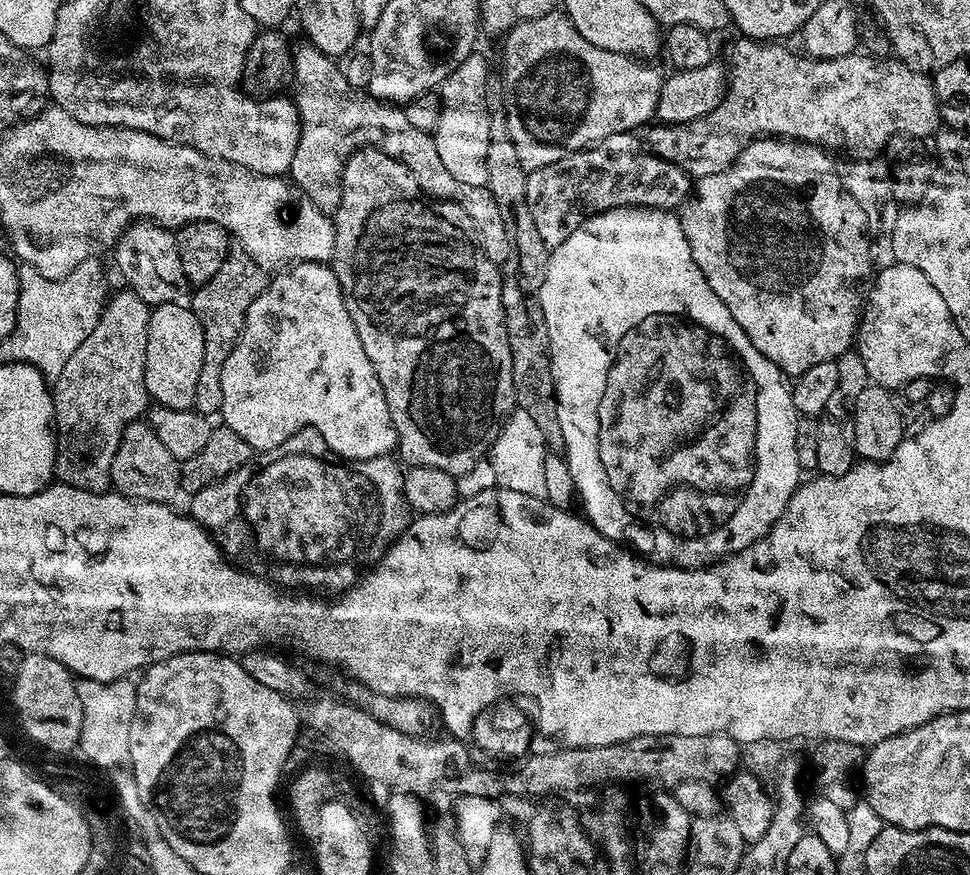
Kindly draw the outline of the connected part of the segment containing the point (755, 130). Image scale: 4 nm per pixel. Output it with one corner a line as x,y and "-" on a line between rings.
740,38
737,39
737,41
737,44
732,44
728,48
728,60
726,59
727,67
730,69
728,90
724,93
722,102
718,106
714,106
714,110
710,110
710,114
706,114
702,118
698,118
689,124
655,126
656,128
649,127
647,129
647,132
649,132
648,136
646,135
646,143
648,147
651,148
652,153
655,154
655,156
662,157
666,162
674,162
683,172
688,173
688,175
693,178
726,171
727,168
736,161
740,151
742,151
753,138
801,140
804,144
817,144
818,147
831,150
833,153
849,152
849,157
851,157
852,160
870,160
879,157
881,153
887,149
890,141
896,136
928,138
941,127
940,103
936,101
936,86
933,77
913,68
910,64
904,63
904,61
899,58
891,58
892,60
875,60
872,56
860,56
861,53
859,51
854,51
851,52
849,56
834,58
833,60
813,60
803,54
797,54
797,56
795,56
790,49
783,48
785,45
780,42
761,42
747,38

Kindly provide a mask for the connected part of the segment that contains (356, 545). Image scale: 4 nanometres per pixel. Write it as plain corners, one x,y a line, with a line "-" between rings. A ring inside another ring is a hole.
304,428
301,432
295,432
286,442
282,442
282,446
271,448
270,451
257,455
255,459
243,464
238,470
226,474
226,478
222,478
216,484
206,486
201,492
195,493
191,497
190,515
197,524
202,525
204,530
211,534
212,539
219,544
221,553
227,556
231,563
251,572
253,577
263,578
273,585
283,586
288,590
311,590
316,594
325,594
324,592
340,594
353,587
356,581
361,579
365,569
373,562
379,561
380,557
385,555
388,549
403,537
409,527
410,509
404,500
402,468
395,459
393,459
394,461
392,459
391,455
387,455
369,460
344,460
337,452
329,450
322,434
318,434
313,428

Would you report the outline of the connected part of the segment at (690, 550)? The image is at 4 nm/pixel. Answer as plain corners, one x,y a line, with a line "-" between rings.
615,208
582,222
582,226
578,226
578,230
574,230
574,234
570,234
570,238
566,238
566,242
562,242
562,246
551,249
549,266
546,270
545,282
542,283
539,302
548,331
548,351
552,357
552,377
556,383
558,422
562,426
562,438
564,439
563,455
566,457
570,475
574,480
579,507
584,507
585,513
583,512
583,515
586,517
587,523
595,526
596,530
604,535
604,539
612,541
613,545
623,546
633,553
639,554
645,561
667,566
672,570
707,569
709,564
717,563
718,558
734,556
742,550
753,547
764,538
767,532
772,531
772,527
780,522
782,514
788,508
790,498
802,483
802,477
800,477
802,469
798,466
798,454
794,454
794,437
798,430
800,416
794,406
790,380
782,369
774,366
774,362
770,362
770,358
766,358
762,354
758,354
758,350
754,350
754,342
750,342
750,338
746,338
746,334
742,334
742,326
738,326
738,322
734,322
730,310
726,310
726,306
722,306
722,298
718,298
718,294
714,294
714,290
710,290
710,282
706,282
702,270
698,270
698,262
694,262
694,254
690,254
690,242
686,242
686,234
680,225
680,217
675,211
664,212
660,208

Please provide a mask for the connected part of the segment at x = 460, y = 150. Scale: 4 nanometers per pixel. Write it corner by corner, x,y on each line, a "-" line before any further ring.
479,54
468,56
458,70
454,70
442,81
438,89
440,93
440,113
438,114
438,126
434,133
434,139
438,146
438,158
442,158
446,170
450,175
458,178
458,182
466,182
470,186
487,185
486,154
490,143
490,118
488,117
487,96
490,93
488,86
488,60

